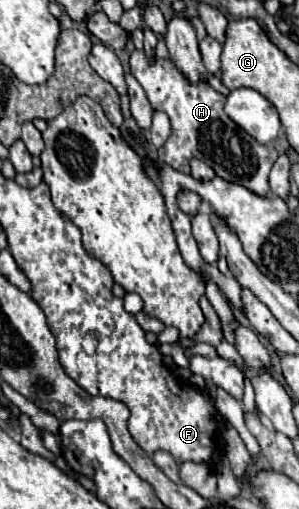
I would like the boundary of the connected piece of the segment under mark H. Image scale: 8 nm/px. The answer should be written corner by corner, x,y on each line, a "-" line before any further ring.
135,49
129,57
129,67
133,77
141,83
147,99
155,111
163,111
171,119
173,133
167,143
159,149
159,161
173,167
175,171
189,173
189,161
193,157
207,163
221,179
241,185
259,197
267,197
269,191
269,171
277,161
275,147
261,145
243,129
239,129
223,111
225,97
217,93
209,83
187,85
183,75
169,59
151,59
143,49

